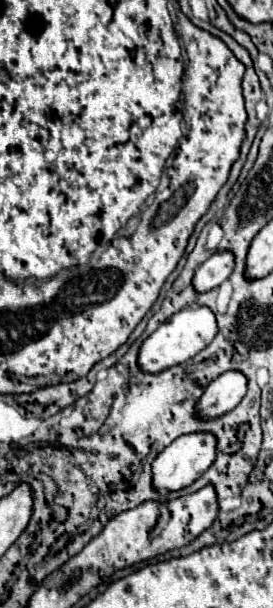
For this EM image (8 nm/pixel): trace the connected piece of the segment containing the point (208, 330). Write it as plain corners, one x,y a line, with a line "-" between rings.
198,306
196,310
182,308
170,320
160,324
158,330
144,340
144,344
140,348
138,364
140,364
140,368
144,372
158,374
158,372
162,372
162,370
166,370
170,366
176,366
176,364
182,364
182,362
194,358
200,350
204,350
212,342
216,332
218,332
216,316
208,306

